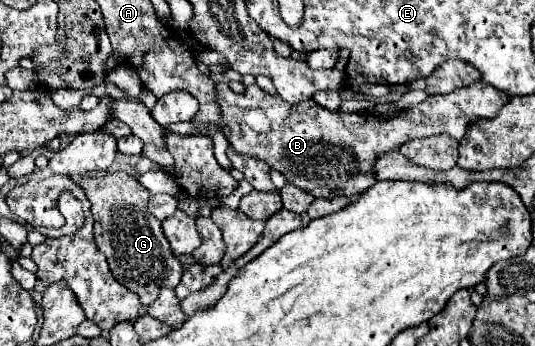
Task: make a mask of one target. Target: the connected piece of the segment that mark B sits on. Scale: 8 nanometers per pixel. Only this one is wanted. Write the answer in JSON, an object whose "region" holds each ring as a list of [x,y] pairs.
{"region":[[[477,82],[471,86],[457,88],[455,92],[443,94],[443,96],[429,96],[425,102],[401,112],[393,118],[375,118],[373,114],[343,114],[343,112],[331,112],[315,104],[313,100],[305,100],[299,104],[287,104],[279,96],[265,94],[257,84],[249,86],[245,94],[235,94],[227,84],[217,84],[217,102],[221,104],[223,112],[223,132],[233,146],[237,154],[253,156],[263,162],[267,162],[273,170],[279,170],[285,174],[287,182],[293,186],[303,188],[305,192],[311,192],[315,198],[331,198],[331,196],[357,196],[371,188],[375,184],[373,180],[373,162],[379,154],[399,148],[399,144],[405,144],[413,138],[427,138],[433,134],[451,134],[455,138],[461,138],[467,134],[467,128],[475,120],[497,116],[499,108],[507,104],[507,94],[491,88],[485,82]]]}

